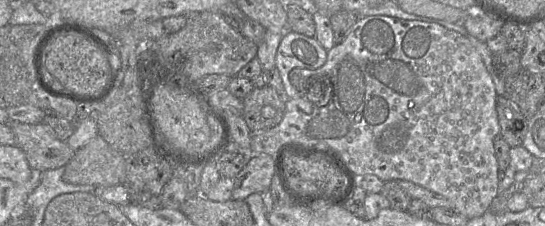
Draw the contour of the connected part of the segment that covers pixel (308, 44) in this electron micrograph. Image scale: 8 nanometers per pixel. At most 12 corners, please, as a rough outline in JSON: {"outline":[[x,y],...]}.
{"outline":[[291,30],[283,33],[276,68],[284,97],[312,111],[290,79],[295,68],[322,67],[327,52],[315,37]]}

